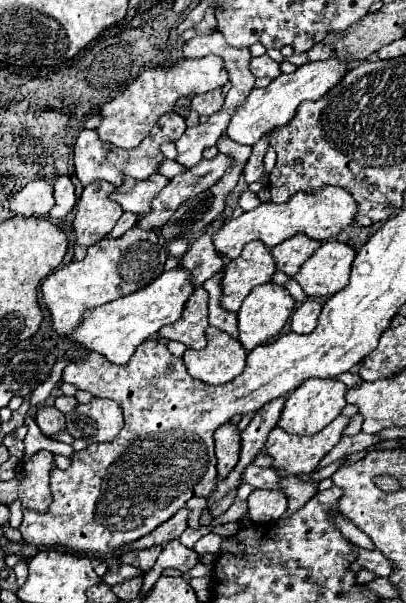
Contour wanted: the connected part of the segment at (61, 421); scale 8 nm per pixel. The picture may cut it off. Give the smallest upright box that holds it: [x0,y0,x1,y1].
[36,408,66,436]

